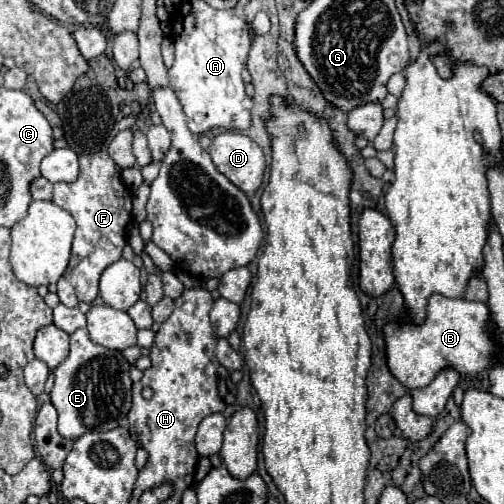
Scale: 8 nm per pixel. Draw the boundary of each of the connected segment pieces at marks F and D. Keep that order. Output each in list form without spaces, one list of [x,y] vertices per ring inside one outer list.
[[[100,150],[90,156],[80,156],[80,176],[76,182],[54,184],[52,202],[68,210],[78,224],[72,244],[72,256],[64,276],[74,286],[78,300],[92,302],[98,296],[98,278],[102,270],[122,258],[126,228],[132,218],[132,192],[124,184],[120,170],[108,156],[108,152]]]
[[[222,132],[212,140],[208,154],[216,168],[242,192],[252,194],[262,186],[266,168],[264,154],[248,136],[240,132]]]

